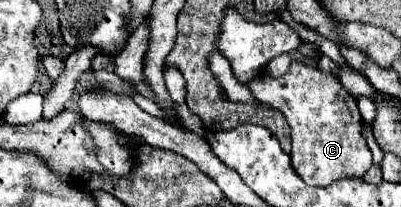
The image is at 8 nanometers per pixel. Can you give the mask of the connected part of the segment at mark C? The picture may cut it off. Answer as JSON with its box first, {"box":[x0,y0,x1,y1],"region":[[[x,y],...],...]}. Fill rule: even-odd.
{"box":[248,61,372,185],"region":[[[292,61],[292,67],[282,77],[268,73],[258,75],[248,83],[252,95],[278,111],[284,113],[292,129],[292,165],[296,173],[308,185],[328,185],[336,179],[364,175],[372,167],[372,153],[362,137],[362,115],[356,99],[344,91],[342,83],[324,75],[312,67]]]}

